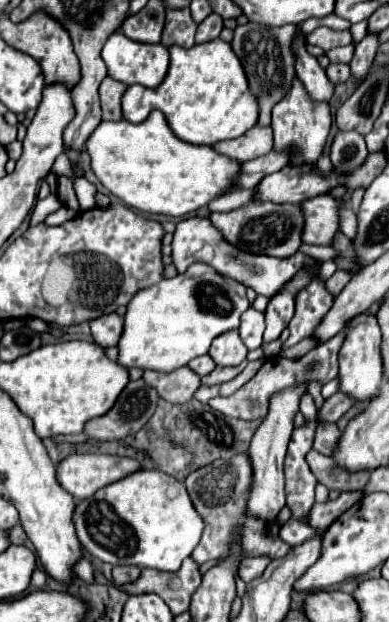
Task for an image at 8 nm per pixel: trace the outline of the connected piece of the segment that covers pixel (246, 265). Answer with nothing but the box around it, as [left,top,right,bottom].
[172,217,314,297]

